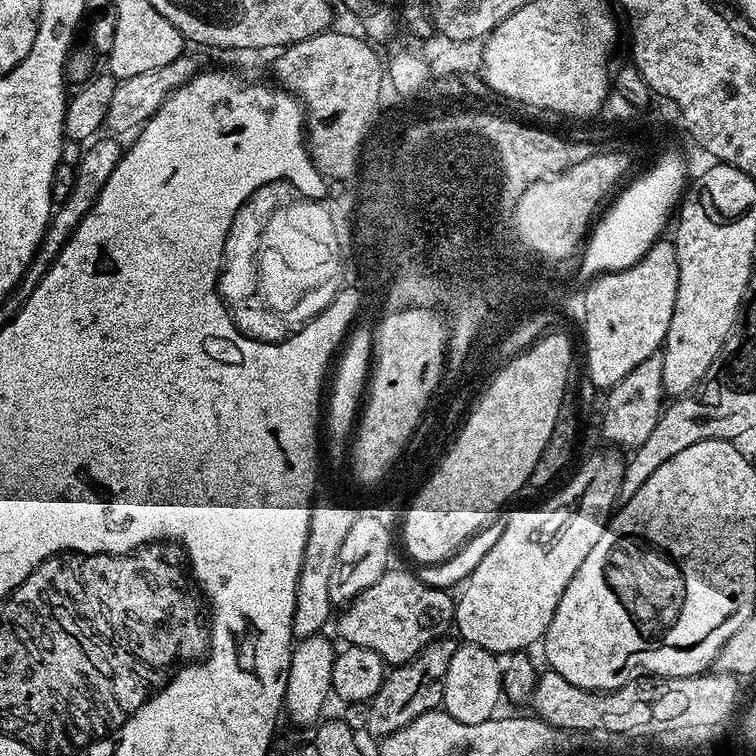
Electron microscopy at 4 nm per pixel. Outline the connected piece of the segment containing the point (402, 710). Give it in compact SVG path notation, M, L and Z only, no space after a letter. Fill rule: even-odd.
M441 638L435 644L428 645L415 659L397 664L385 675L378 694L374 694L367 701L370 718L367 726L367 735L383 738L402 730L414 718L424 712L430 712L441 707L443 698L444 679L447 667L450 665L451 656L458 647L455 639Z

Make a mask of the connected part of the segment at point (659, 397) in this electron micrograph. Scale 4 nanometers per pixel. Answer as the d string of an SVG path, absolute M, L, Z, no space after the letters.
M659 355L646 358L622 378L613 388L607 389L608 401L604 404L604 436L609 445L617 449L634 450L650 438L654 426L658 426L658 418L666 404L666 393L662 386L663 359Z

